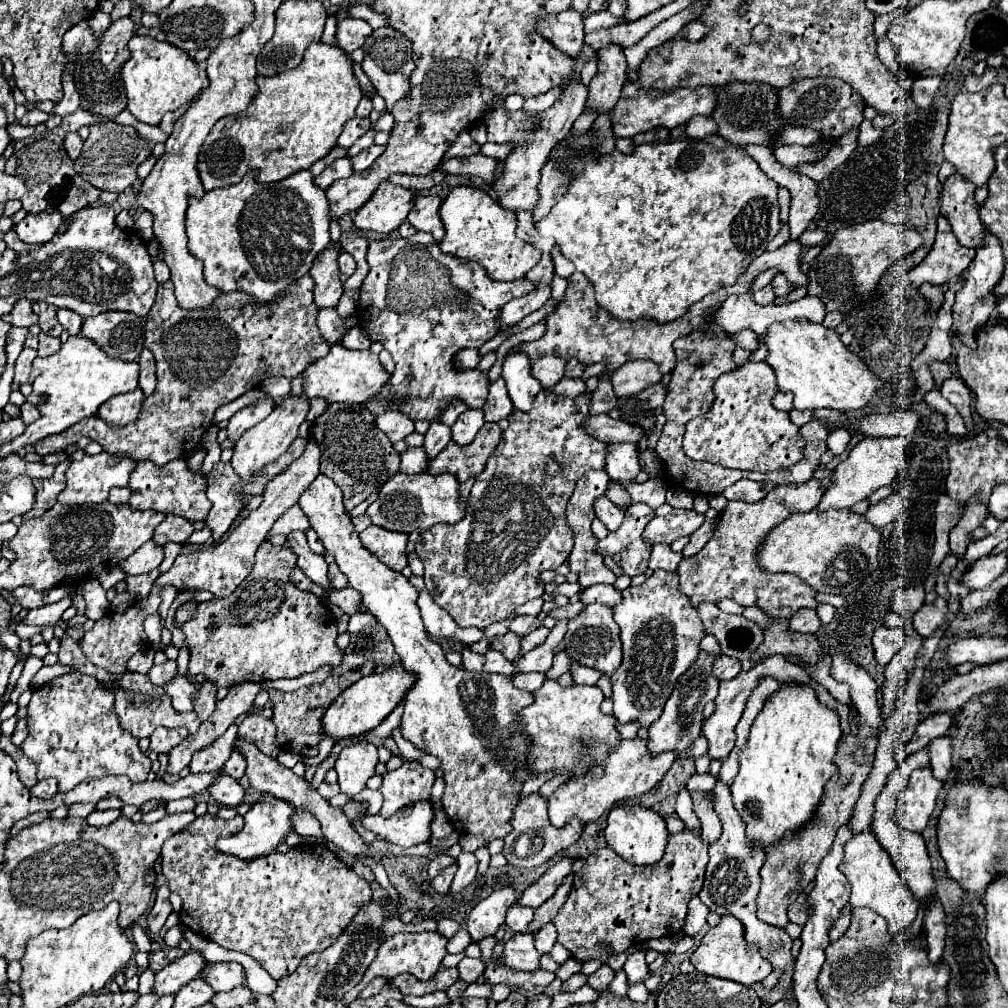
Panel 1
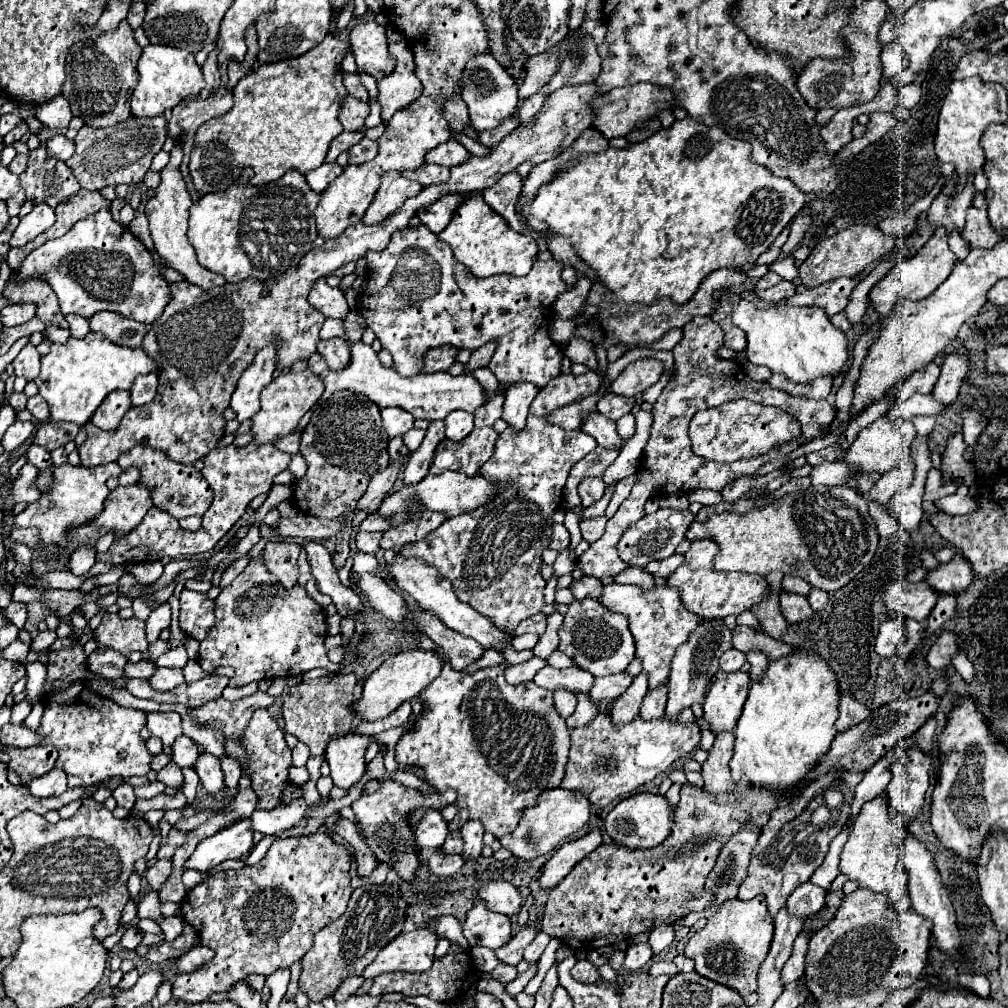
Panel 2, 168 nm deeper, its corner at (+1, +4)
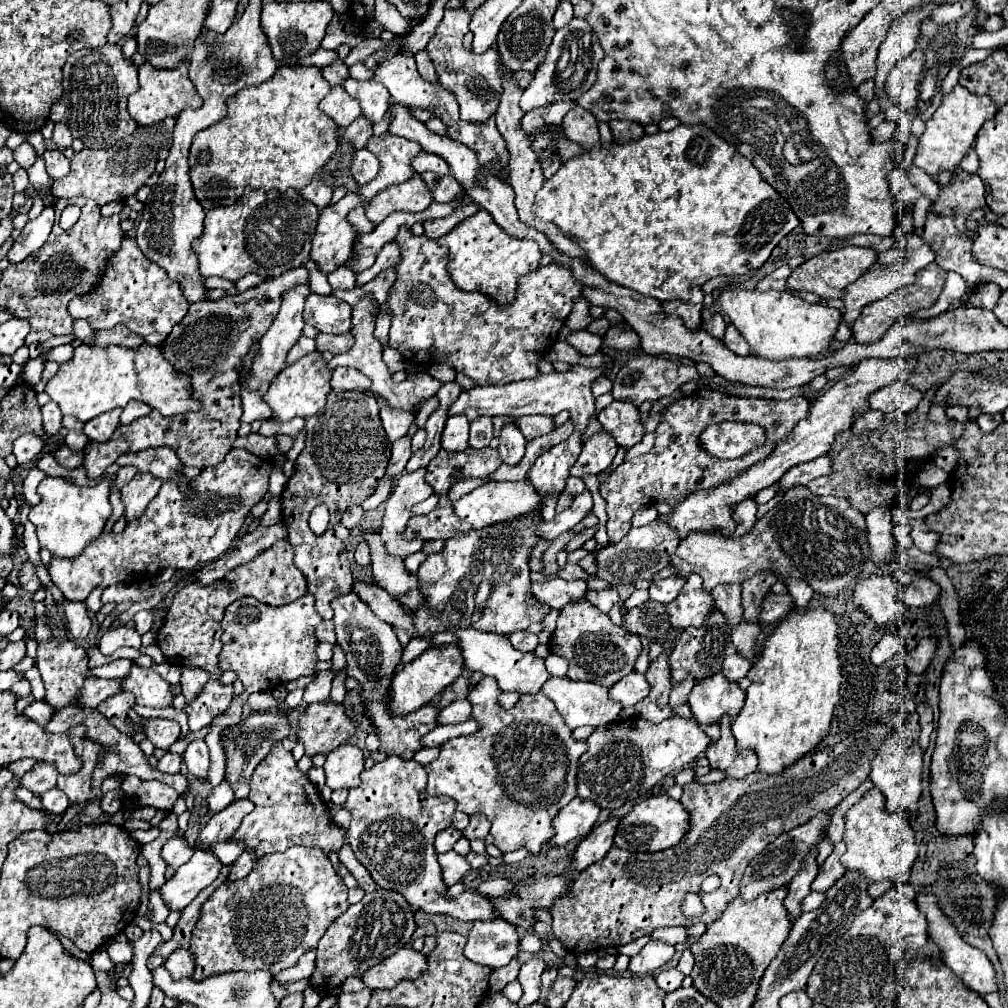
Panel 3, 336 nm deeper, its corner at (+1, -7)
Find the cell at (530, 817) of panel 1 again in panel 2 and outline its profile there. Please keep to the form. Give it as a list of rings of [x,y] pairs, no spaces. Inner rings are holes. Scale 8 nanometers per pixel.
[[[556,788],[556,790],[546,790],[540,794],[538,806],[534,808],[526,808],[524,810],[524,818],[518,824],[518,828],[512,834],[506,834],[500,838],[500,844],[508,850],[512,850],[514,856],[522,858],[522,860],[532,860],[536,856],[542,856],[546,852],[552,852],[554,848],[558,848],[568,836],[576,834],[590,818],[590,802],[586,796],[582,796],[582,792],[576,790],[564,790],[564,788]]]

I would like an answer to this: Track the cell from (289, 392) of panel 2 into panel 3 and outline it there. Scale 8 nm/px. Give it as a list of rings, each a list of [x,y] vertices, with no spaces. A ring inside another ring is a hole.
[[[318,351],[302,357],[300,361],[284,367],[278,377],[272,381],[270,389],[264,393],[264,403],[272,409],[272,421],[286,423],[294,417],[310,417],[316,415],[324,405],[326,397],[330,393],[330,369],[326,367],[326,361],[320,357]]]

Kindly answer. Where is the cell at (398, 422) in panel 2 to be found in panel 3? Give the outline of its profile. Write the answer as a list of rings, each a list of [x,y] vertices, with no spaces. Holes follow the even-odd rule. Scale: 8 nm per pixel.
[[[382,407],[380,419],[382,419],[382,425],[384,425],[388,439],[396,441],[396,439],[402,439],[406,435],[408,427],[414,423],[414,413],[408,413],[408,411],[402,411],[402,409]]]

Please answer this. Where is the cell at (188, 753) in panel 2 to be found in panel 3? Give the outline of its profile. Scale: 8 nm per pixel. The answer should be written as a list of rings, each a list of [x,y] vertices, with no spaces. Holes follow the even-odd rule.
[[[166,753],[158,761],[158,769],[164,773],[180,773],[180,765],[182,765],[182,755],[178,753]]]

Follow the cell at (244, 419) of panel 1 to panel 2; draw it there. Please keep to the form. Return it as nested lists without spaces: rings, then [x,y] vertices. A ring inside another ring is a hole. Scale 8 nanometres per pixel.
[[[266,344],[254,356],[254,362],[246,368],[246,372],[240,376],[238,388],[232,394],[232,410],[236,412],[236,418],[240,422],[252,418],[260,410],[260,392],[272,382],[272,374],[276,370],[276,356],[276,344]]]

